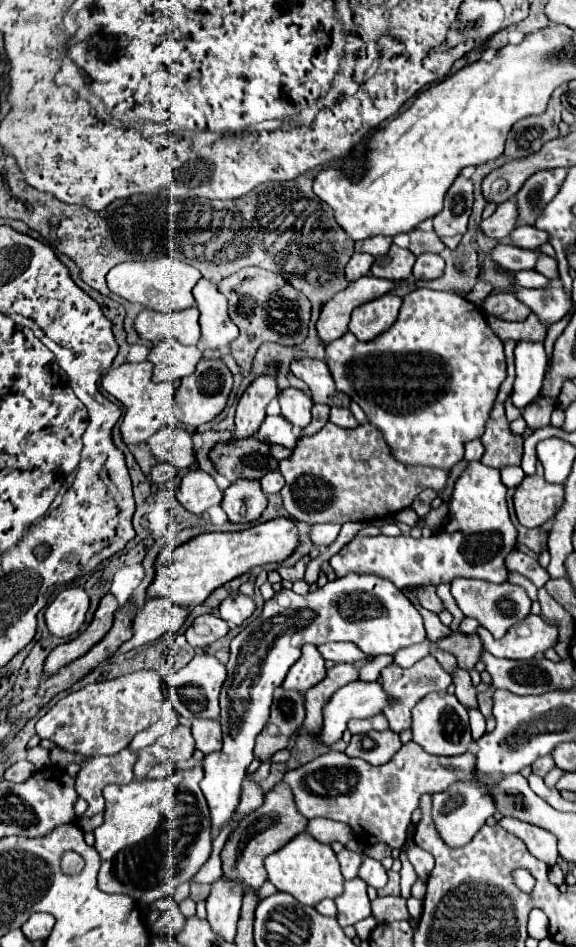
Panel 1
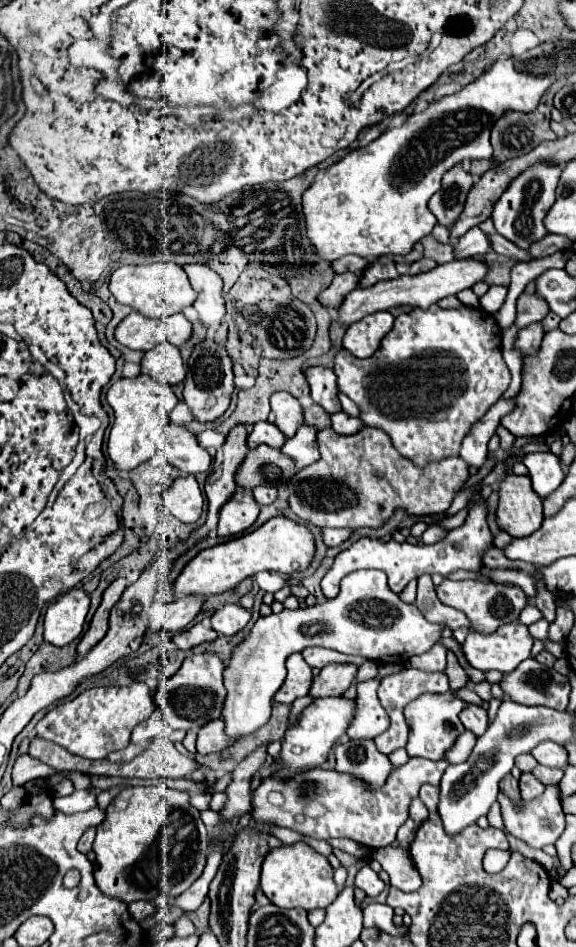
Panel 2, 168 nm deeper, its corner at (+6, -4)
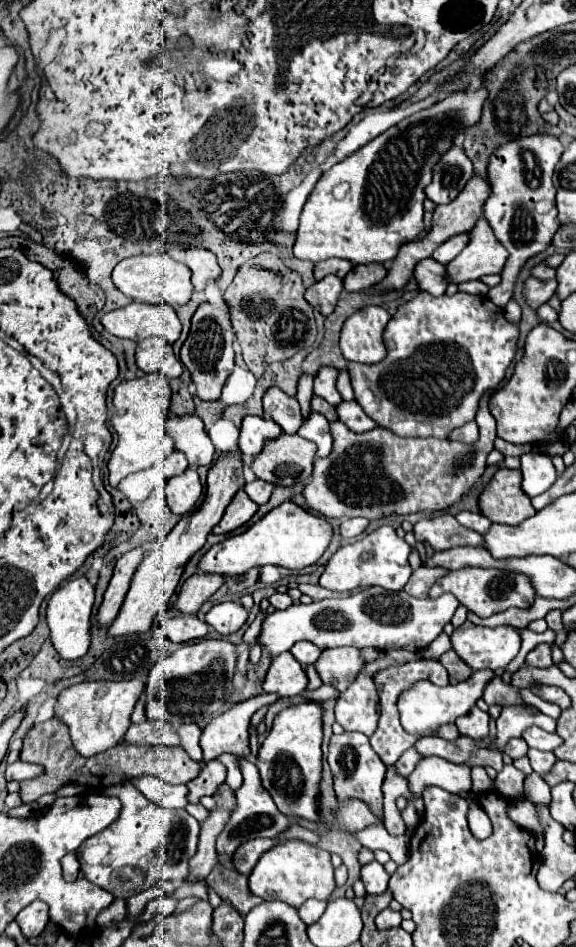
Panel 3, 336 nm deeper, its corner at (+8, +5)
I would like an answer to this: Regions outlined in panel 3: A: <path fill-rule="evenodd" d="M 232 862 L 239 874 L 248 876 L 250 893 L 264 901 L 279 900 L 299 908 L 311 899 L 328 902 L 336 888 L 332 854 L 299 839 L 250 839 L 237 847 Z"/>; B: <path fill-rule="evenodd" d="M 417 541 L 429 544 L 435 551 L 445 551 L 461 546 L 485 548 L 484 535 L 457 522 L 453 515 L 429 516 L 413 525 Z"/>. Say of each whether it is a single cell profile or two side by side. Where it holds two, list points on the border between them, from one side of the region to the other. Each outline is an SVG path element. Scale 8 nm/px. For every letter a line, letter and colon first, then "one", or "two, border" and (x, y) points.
A: two, border (281, 841), (271, 847), (257, 861), (248, 875)
B: one

